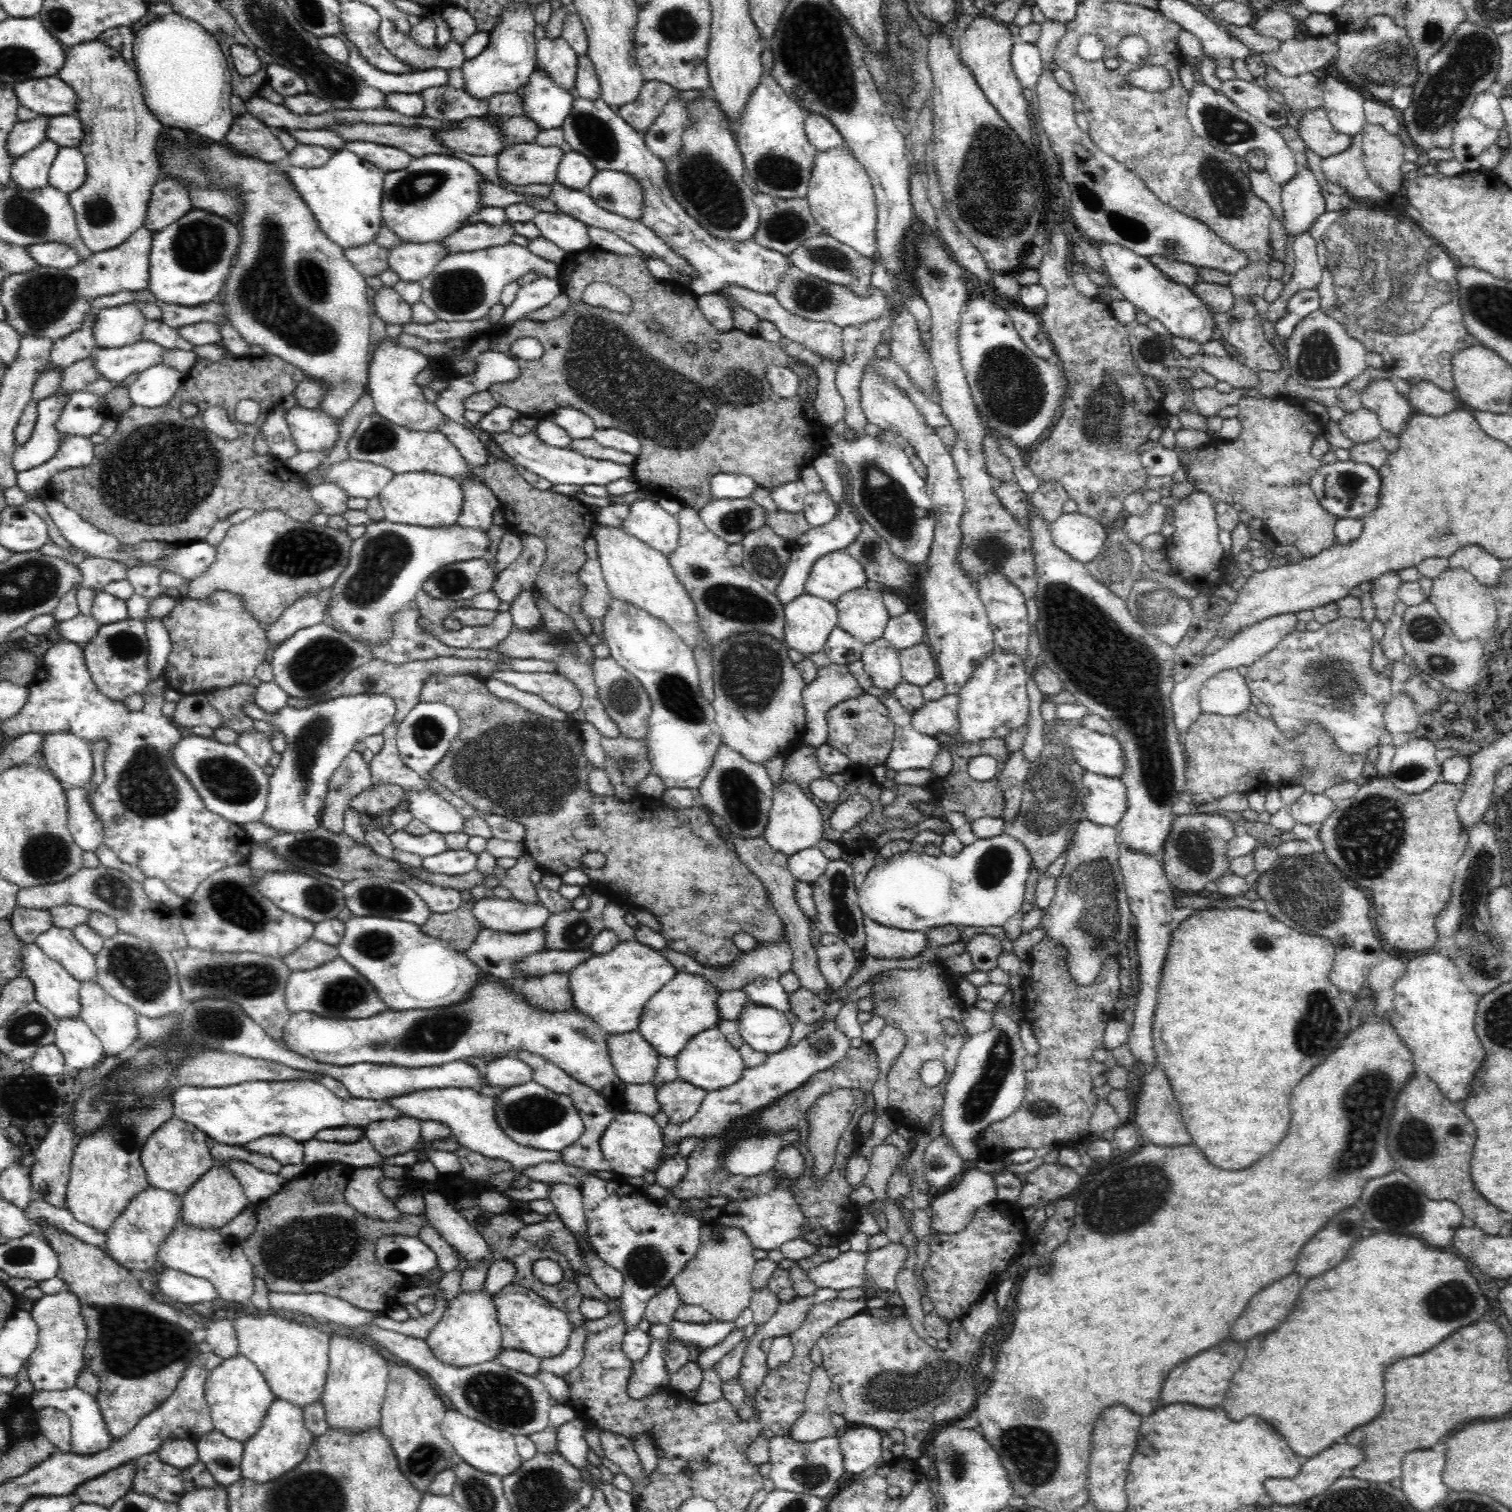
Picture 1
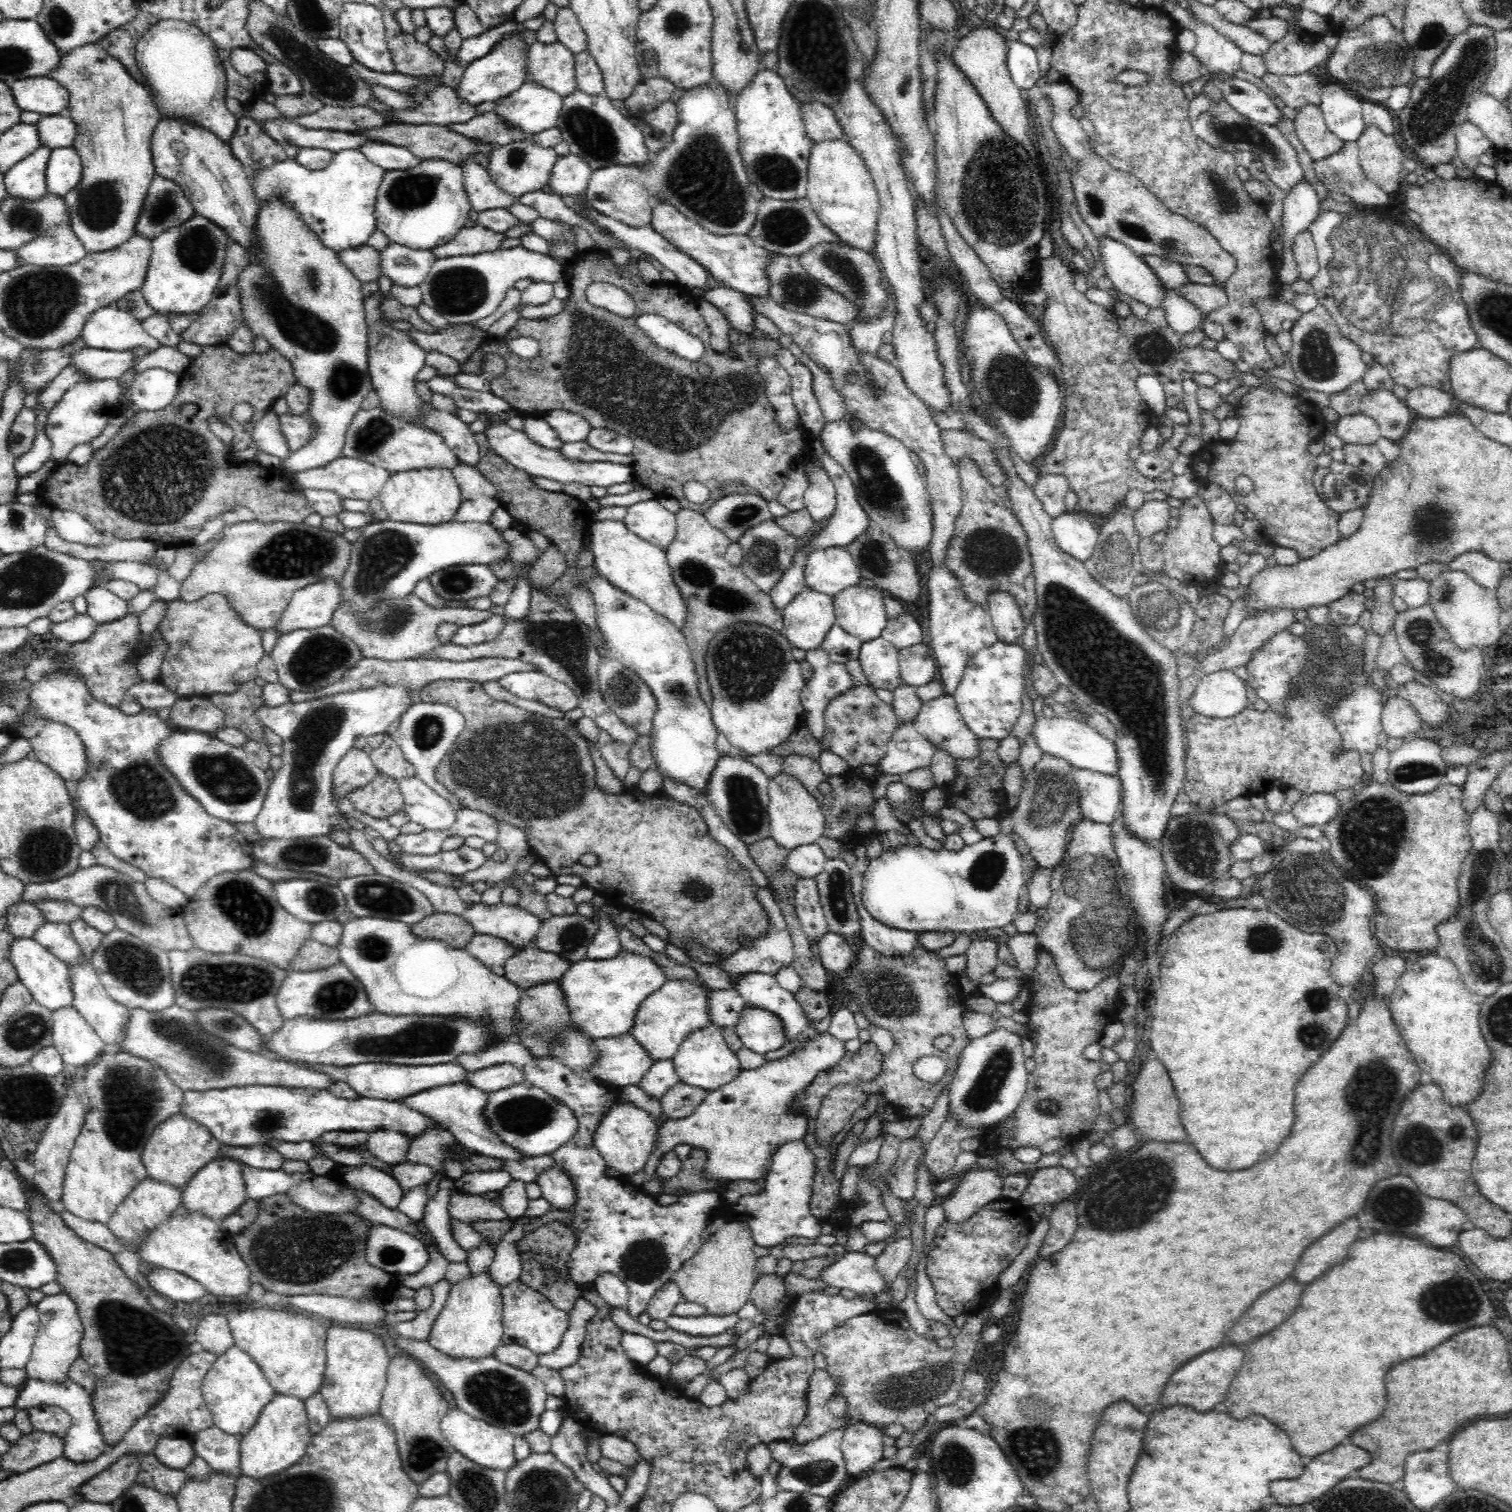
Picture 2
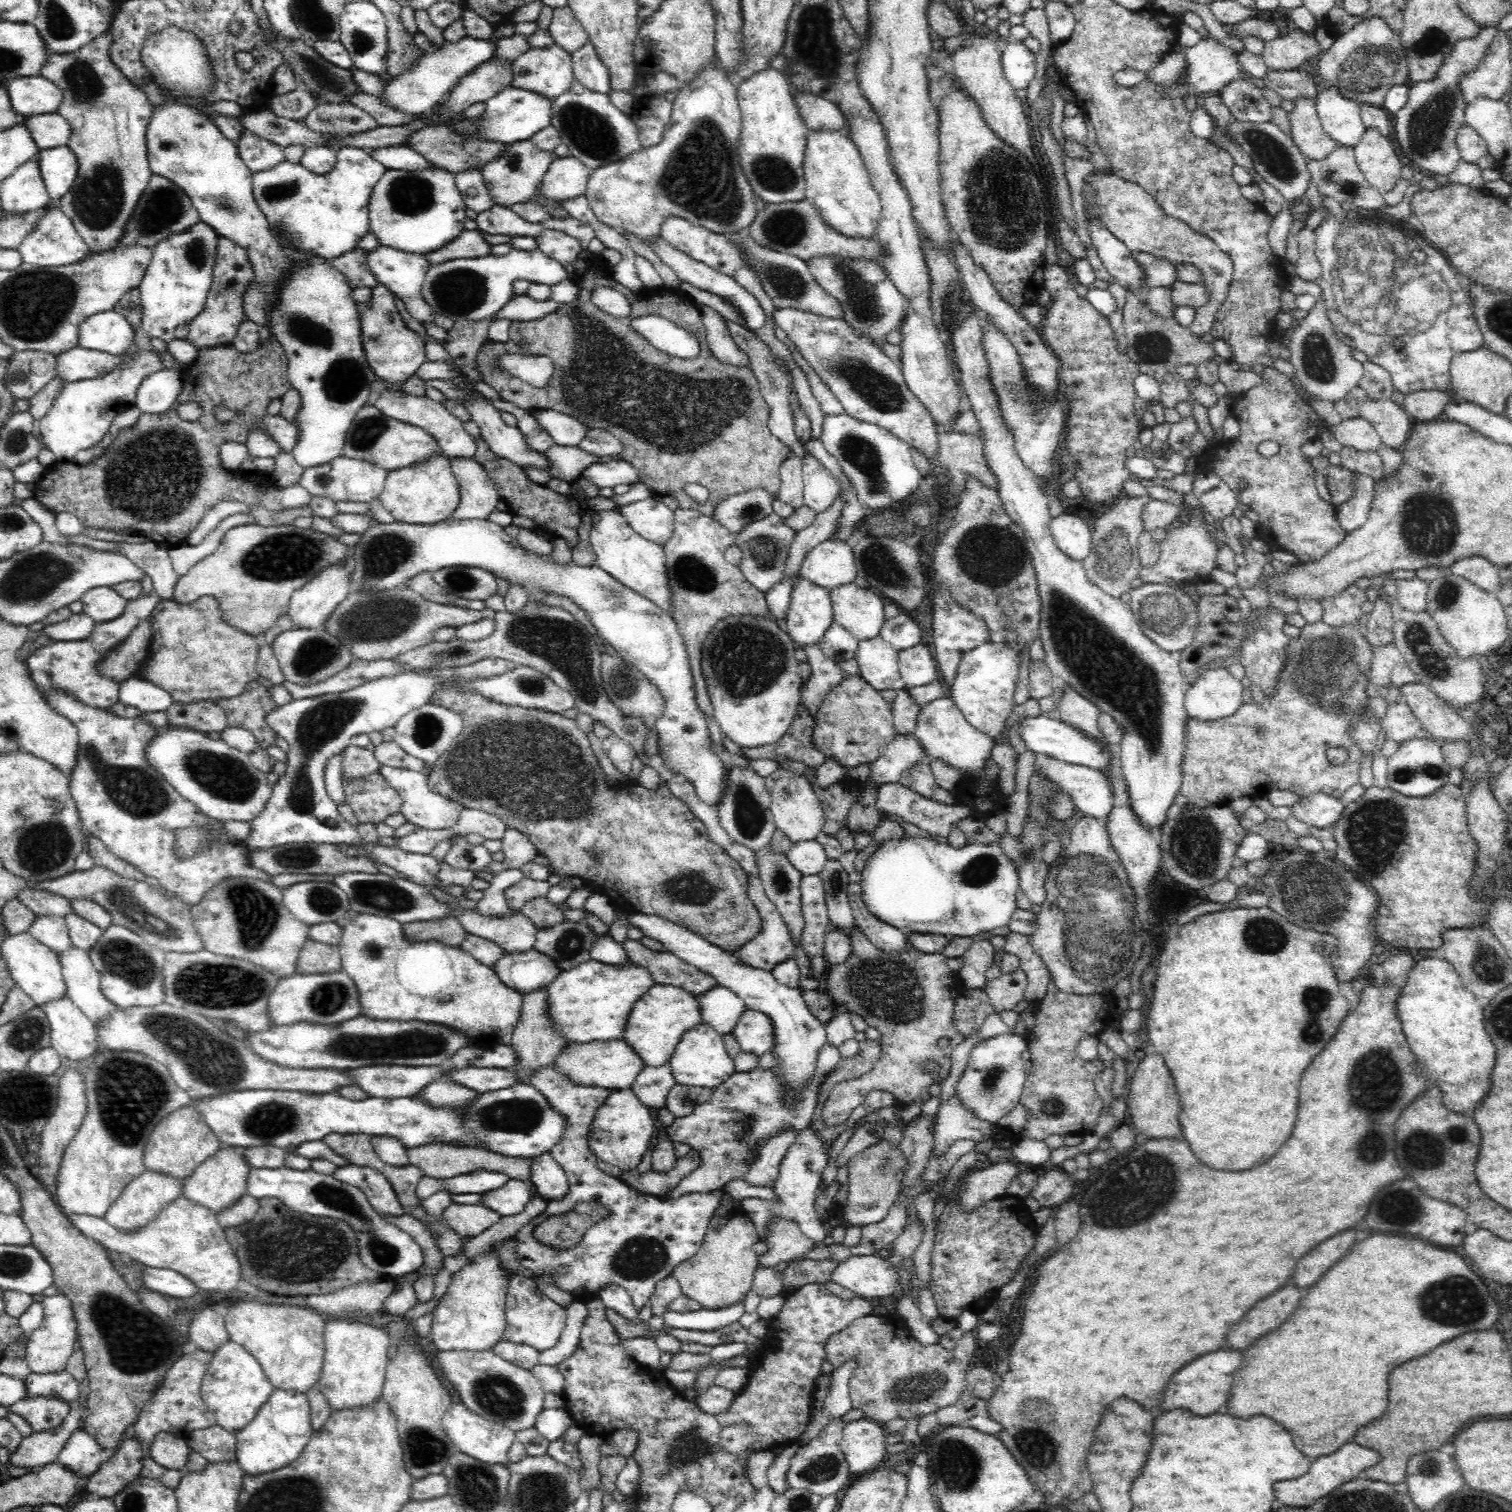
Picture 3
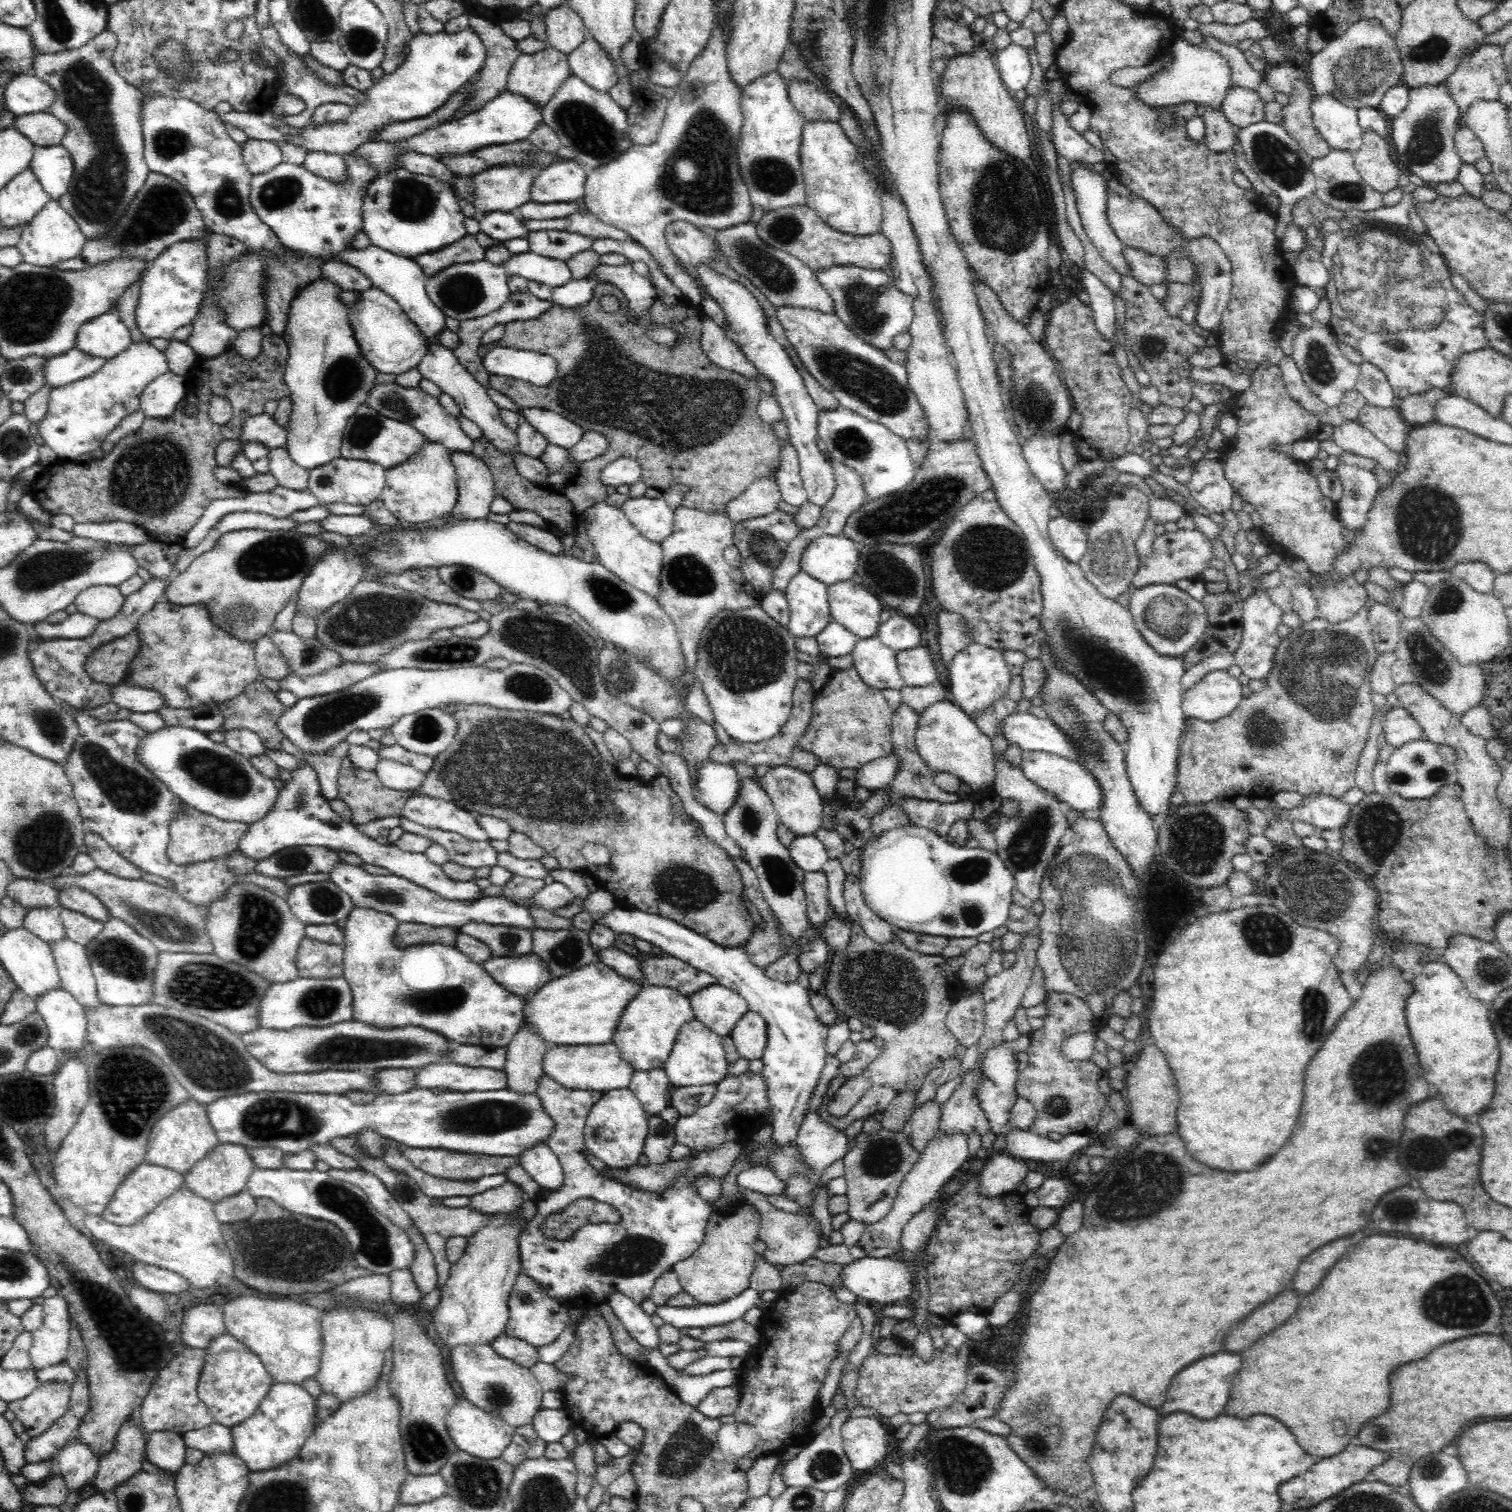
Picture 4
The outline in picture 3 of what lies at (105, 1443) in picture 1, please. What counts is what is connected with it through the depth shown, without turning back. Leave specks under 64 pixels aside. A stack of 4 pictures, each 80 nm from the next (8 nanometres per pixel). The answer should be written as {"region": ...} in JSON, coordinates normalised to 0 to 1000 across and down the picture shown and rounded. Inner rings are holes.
{"region":[[[45,907],[38,908],[20,908],[17,912],[18,922],[16,926],[22,925],[39,925],[49,933],[50,927],[57,925],[57,918],[54,917]],[[56,942],[52,943],[44,953],[38,962],[38,966],[48,974],[60,976],[66,971],[67,967],[67,958],[63,952],[56,947]]]}

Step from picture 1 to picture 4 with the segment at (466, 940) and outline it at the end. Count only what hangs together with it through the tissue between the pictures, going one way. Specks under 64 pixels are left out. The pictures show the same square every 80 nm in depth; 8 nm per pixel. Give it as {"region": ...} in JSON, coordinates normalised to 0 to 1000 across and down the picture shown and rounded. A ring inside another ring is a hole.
{"region":[[[265,610],[261,618],[261,625],[264,628],[270,626],[292,624],[301,626],[301,621],[304,618],[303,614],[286,613],[276,610]]]}

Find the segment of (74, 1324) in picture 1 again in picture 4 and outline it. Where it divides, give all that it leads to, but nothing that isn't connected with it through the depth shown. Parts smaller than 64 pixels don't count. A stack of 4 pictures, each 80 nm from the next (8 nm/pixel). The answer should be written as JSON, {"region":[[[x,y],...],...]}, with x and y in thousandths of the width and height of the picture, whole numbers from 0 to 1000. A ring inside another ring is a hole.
{"region":[[[38,856],[29,860],[28,876],[21,882],[19,896],[24,906],[42,901],[45,896],[48,873],[45,862]]]}

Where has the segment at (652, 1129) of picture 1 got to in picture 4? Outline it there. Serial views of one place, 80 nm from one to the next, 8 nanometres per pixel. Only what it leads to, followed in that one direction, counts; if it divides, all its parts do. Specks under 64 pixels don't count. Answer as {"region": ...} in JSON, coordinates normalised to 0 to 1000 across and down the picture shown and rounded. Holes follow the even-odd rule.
{"region":[[[416,719],[400,722],[389,736],[386,747],[388,759],[402,772],[413,773],[422,771],[422,766],[425,765],[430,738]]]}

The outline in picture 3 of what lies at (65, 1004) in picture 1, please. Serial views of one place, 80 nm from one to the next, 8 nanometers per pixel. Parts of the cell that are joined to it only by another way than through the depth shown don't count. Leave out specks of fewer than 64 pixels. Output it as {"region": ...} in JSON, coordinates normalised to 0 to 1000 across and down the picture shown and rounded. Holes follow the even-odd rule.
{"region":[[[19,616],[7,618],[1,623],[2,635],[5,636],[7,646],[16,656],[28,666],[33,662],[44,659],[44,652],[42,648],[41,638],[39,632],[33,626],[22,620]]]}

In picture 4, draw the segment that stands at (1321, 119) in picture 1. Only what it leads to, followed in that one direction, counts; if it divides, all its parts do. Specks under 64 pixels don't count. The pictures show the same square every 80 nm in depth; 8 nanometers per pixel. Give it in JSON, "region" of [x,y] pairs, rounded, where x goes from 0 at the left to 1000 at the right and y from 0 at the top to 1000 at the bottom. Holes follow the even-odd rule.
{"region":[[[856,54],[856,60],[853,62],[853,69],[849,71],[849,85],[854,89],[858,97],[866,104],[876,104],[880,100],[878,96],[871,87],[867,77],[866,59],[862,54]]]}

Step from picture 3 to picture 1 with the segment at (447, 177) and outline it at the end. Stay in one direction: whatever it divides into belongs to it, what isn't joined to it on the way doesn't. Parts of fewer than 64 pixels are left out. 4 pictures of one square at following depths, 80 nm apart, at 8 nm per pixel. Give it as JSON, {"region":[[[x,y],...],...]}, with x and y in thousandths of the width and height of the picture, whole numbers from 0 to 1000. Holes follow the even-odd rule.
{"region":[[[296,101],[272,104],[269,111],[255,114],[252,134],[252,145],[254,149],[257,149],[259,153],[262,153],[268,160],[282,161],[282,160],[293,159],[295,156],[304,152],[310,143],[313,142],[318,136],[318,128],[321,121],[325,121],[325,120],[310,106]]]}

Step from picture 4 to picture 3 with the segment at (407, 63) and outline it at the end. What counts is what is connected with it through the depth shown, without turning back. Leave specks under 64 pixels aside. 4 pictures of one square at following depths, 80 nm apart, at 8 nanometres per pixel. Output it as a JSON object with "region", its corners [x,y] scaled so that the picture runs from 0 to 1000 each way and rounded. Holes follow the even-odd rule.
{"region":[[[341,15],[331,16],[327,18],[327,24],[321,26],[307,24],[303,28],[294,27],[293,30],[290,32],[283,27],[282,23],[278,21],[273,23],[273,27],[276,32],[276,40],[271,46],[269,46],[265,50],[259,51],[255,55],[255,62],[253,62],[253,68],[255,70],[261,71],[261,73],[266,73],[269,75],[279,75],[282,73],[286,72],[290,67],[298,61],[299,58],[304,54],[304,52],[310,49],[318,43],[319,41],[324,40],[328,35],[329,28],[332,25],[341,23]]]}

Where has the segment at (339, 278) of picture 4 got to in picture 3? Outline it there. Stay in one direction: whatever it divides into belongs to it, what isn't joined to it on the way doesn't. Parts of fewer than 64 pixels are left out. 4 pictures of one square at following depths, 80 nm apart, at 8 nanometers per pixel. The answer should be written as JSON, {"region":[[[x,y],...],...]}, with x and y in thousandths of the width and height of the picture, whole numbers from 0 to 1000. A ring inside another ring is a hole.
{"region":[[[237,163],[234,165],[225,168],[225,169],[218,173],[219,176],[227,181],[231,189],[234,190],[238,189],[247,190],[251,187],[249,183],[245,181],[244,176],[243,176],[242,165]]]}

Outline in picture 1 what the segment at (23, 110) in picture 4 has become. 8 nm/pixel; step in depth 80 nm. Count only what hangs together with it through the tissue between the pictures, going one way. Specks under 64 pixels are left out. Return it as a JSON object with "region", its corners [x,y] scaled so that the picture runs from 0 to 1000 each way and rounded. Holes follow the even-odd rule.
{"region":[[[39,50],[17,52],[17,54],[10,54],[8,58],[13,69],[24,75],[39,77],[51,74],[52,63]]]}

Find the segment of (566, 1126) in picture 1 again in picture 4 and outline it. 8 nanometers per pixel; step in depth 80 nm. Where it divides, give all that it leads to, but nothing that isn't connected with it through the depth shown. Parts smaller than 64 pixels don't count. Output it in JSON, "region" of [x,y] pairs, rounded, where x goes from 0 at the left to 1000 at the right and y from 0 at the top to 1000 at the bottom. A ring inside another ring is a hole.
{"region":[[[275,719],[267,724],[250,724],[243,730],[233,729],[228,724],[164,721],[161,724],[153,724],[139,729],[136,731],[136,738],[144,750],[145,757],[157,756],[165,760],[182,758],[190,763],[198,763],[205,757],[217,757],[220,753],[236,751],[238,748],[243,747],[271,759],[294,759],[323,765],[343,765],[349,759],[354,759],[356,756],[362,757],[367,746],[367,742],[361,737],[358,728],[354,722],[341,723],[336,720],[289,724],[288,721]]]}

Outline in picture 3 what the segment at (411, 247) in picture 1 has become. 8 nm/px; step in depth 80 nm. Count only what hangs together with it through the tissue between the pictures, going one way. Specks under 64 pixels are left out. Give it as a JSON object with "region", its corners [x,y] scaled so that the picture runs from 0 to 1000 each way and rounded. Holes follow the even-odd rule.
{"region":[[[251,162],[247,167],[243,168],[243,176],[244,176],[245,181],[249,183],[251,188],[255,188],[258,194],[263,195],[265,198],[267,198],[269,204],[272,208],[272,210],[275,210],[277,214],[286,214],[286,208],[288,207],[281,200],[278,193],[281,181],[284,178],[284,175],[282,173],[282,169],[281,168],[269,167],[263,164]]]}

